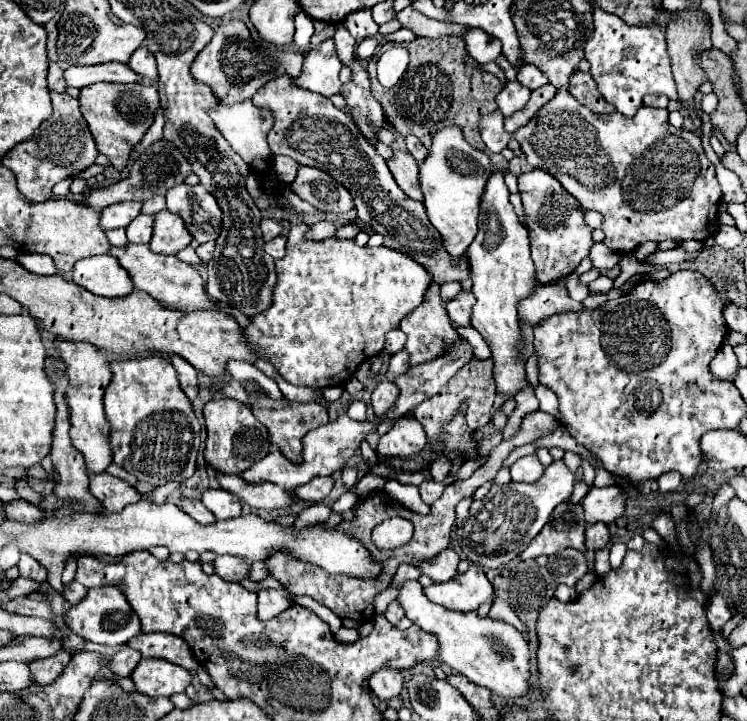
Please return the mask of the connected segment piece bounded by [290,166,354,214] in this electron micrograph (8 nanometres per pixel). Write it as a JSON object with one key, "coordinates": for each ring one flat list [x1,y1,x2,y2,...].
{"coordinates":[[300,166,298,176,290,186,302,200,314,204,322,212,340,214,354,206,350,192,344,186,334,184,328,174,318,168]]}

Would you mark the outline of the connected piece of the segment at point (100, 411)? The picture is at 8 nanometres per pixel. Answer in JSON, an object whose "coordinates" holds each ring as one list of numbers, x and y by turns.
{"coordinates":[[60,342,58,358,66,364,64,370,70,378,70,386,66,388,68,406,70,406,70,438,72,444,84,454,88,472,102,474,112,464,112,444,110,444,110,426,104,412,104,388,108,386,112,372,108,368,106,356,90,344,84,342]]}

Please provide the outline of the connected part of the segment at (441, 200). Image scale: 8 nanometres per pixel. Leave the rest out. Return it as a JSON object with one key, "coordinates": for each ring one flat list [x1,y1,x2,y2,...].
{"coordinates":[[446,126,434,134,428,156,420,164,420,188,424,194,426,214,432,226,442,234,444,248,452,256,462,256,478,232,480,202,492,172,490,156,472,148,464,140,462,128]]}

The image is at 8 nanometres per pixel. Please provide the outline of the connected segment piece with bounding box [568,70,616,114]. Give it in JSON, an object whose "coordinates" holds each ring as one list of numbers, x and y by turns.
{"coordinates":[[578,70,576,76,572,76,572,80,570,80,568,92,582,106,590,108,592,112,598,112,598,114,612,114,612,112,616,112,616,108,602,98,602,94,600,94,600,90,598,90,598,86,596,86,596,82,592,80,590,74,584,74,584,72]]}

